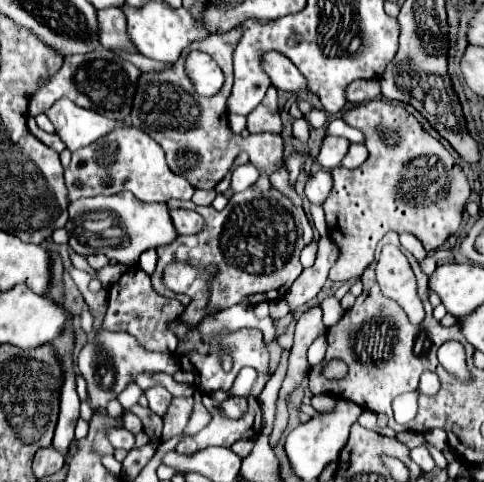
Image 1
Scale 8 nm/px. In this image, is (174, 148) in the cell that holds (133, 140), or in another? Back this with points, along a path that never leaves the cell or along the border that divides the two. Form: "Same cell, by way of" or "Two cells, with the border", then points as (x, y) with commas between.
Two cells, with the border (129, 123), (138, 130), (143, 130), (151, 139), (154, 139), (162, 147), (169, 169), (175, 175), (185, 176), (187, 181), (196, 190)

